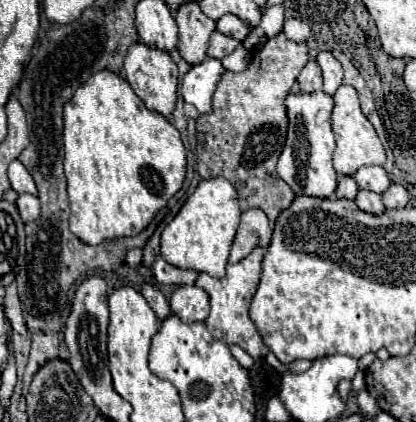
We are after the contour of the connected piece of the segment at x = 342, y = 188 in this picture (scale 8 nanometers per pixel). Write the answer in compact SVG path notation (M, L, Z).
M339 176L335 194L337 194L337 198L349 198L349 200L353 200L355 194L357 194L357 184L355 184L353 176Z

